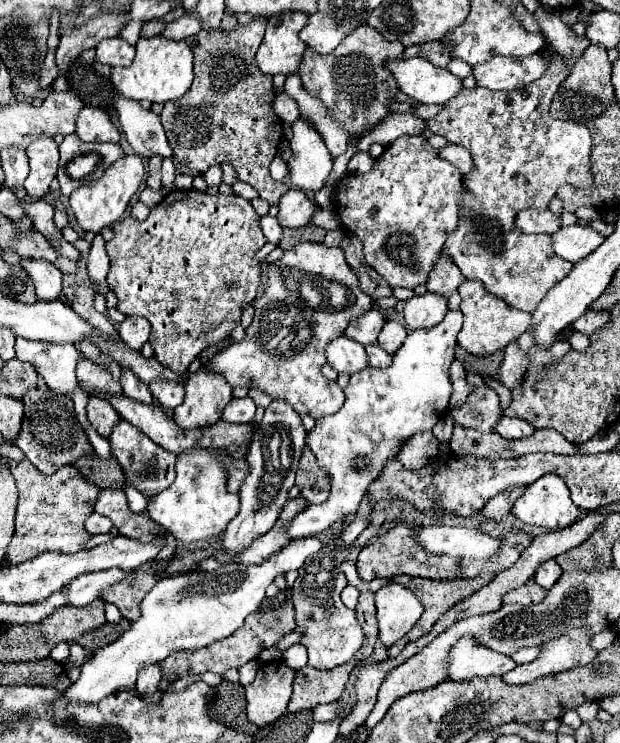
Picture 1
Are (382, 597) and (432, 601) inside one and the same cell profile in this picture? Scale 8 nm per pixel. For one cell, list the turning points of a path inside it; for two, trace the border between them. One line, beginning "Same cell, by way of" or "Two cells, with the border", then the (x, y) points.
Two cells, with the border (389, 647), (401, 640), (403, 636), (406, 636), (415, 627), (417, 620), (421, 618), (423, 613), (423, 605), (417, 596), (406, 586), (392, 581)

